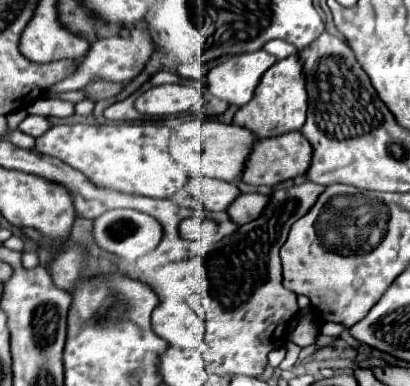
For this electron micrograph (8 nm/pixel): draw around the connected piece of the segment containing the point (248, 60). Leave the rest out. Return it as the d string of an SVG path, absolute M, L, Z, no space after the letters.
M264 49L228 58L210 68L208 90L232 106L244 106L252 100L262 74L276 61Z

